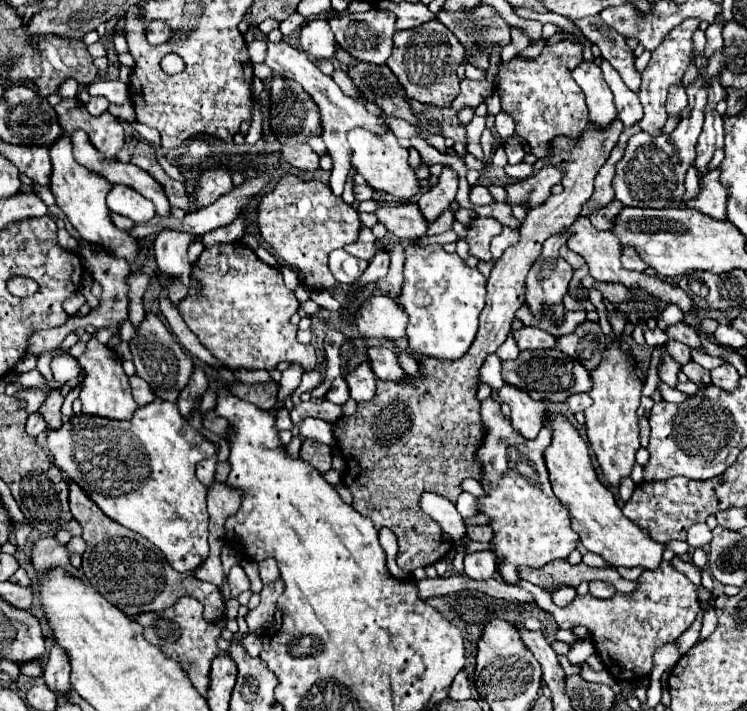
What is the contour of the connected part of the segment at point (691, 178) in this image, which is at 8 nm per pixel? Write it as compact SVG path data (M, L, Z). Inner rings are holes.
M693 165L691 166L684 180L686 191L683 195L683 200L687 201L688 199L693 199L698 194L700 190L699 178L698 178L698 171L696 167Z

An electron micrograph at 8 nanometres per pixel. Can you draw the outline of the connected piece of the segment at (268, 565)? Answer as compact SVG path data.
M266 559L266 561L260 561L260 577L264 583L272 583L278 579L278 567L276 567L276 561L274 559Z

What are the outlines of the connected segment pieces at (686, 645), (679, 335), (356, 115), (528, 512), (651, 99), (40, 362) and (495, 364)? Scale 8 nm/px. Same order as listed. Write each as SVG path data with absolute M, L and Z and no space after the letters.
M713 595L708 604L703 602L700 603L701 611L698 614L696 620L690 626L690 628L677 639L676 644L678 645L678 650L680 653L682 653L682 655L686 654L689 649L696 643L702 627L703 614L708 606L714 607L715 598L716 596Z
M676 323L676 325L668 327L666 333L670 335L670 339L680 341L680 343L688 345L690 349L696 349L696 351L702 351L702 353L704 353L704 345L702 345L698 333L696 333L690 325L686 325L686 323Z
M278 41L278 43L268 43L268 57L266 57L266 65L276 73L276 75L282 75L282 77L288 77L296 83L300 83L306 93L312 95L312 99L316 101L316 105L320 107L320 115L322 115L322 125L324 125L324 143L330 151L330 157L334 161L334 169L332 169L332 175L330 175L330 189L334 195L342 195L344 191L344 181L346 181L346 175L350 171L350 147L348 147L348 141L346 141L346 133L352 129L352 127L368 127L368 131L374 131L378 135L386 133L390 127L388 123L384 121L384 117L378 117L374 113L370 113L360 101L344 95L340 91L340 87L334 83L332 77L324 75L314 63L310 63L308 55L290 47L288 43L284 41Z
M492 397L484 399L482 403L482 421L486 425L486 437L482 447L476 453L476 461L482 463L482 487L490 493L488 497L478 499L480 503L480 511L488 517L492 517L492 529L494 529L494 539L492 539L492 549L496 553L498 559L502 559L500 563L500 577L506 583L516 583L518 581L518 573L516 567L520 565L528 565L528 567L542 567L554 559L566 559L578 545L578 533L570 527L570 513L566 509L566 505L562 505L562 501L554 495L550 481L548 481L548 469L544 463L544 451L550 447L552 441L552 429L550 425L544 425L542 431L538 433L538 437L534 441L526 441L524 437L520 437L508 419L504 419L504 415L500 413L500 403L494 401Z
M690 19L690 21L682 21L682 25L674 27L666 37L664 41L660 43L660 47L652 53L652 59L646 67L646 71L642 73L642 87L640 87L640 103L644 107L644 119L638 123L642 131L646 131L648 135L662 135L662 127L666 123L666 95L668 95L668 87L672 83L678 83L682 81L684 73L686 73L686 67L692 59L692 33L698 29L700 25L699 19Z
M61 349L56 350L57 353L53 353L54 351L44 352L42 353L37 360L36 369L48 380L52 380L52 372L50 369L50 362L52 358L56 355L68 355L68 351L64 351Z
M496 353L486 357L486 361L484 361L482 369L480 369L480 383L488 383L492 387L502 385L504 381L500 377L500 365L502 365L502 361L500 361L500 357Z

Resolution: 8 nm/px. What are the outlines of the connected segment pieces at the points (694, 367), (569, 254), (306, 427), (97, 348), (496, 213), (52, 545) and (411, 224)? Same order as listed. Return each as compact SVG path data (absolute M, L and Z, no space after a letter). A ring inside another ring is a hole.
M688 361L688 363L682 367L682 371L688 375L688 379L690 379L692 383L710 385L710 371L706 371L704 367L700 367L698 363L694 363L694 361Z
M562 245L562 249L560 249L560 255L574 267L574 269L578 269L578 267L582 267L584 265L584 259L578 255L578 253L574 253L572 249L568 249L568 245Z
M306 417L298 423L298 429L300 429L300 435L306 437L306 439L314 439L318 443L326 443L326 445L332 445L334 441L334 435L332 435L332 425L322 421L322 419L316 419L316 417Z
M92 337L86 343L86 351L78 357L80 367L86 371L86 379L82 383L82 391L80 391L80 401L82 401L82 413L86 415L98 415L98 417L106 417L106 419L118 419L118 421L130 421L132 413L136 411L136 401L132 393L130 393L130 383L128 383L128 375L122 369L122 361L118 359L116 353L112 353L112 349L108 349L106 345L98 343L96 337Z
M496 202L492 206L481 207L481 211L482 213L477 213L478 216L493 217L512 229L519 230L521 226L521 222L513 216L512 210L507 204Z
M54 535L36 541L36 545L32 547L32 565L40 575L46 573L48 569L54 569L54 567L64 567L66 571L78 575L78 569L74 569L70 565L66 545L58 543Z
M404 203L404 205L384 205L378 207L376 213L378 223L382 223L392 235L400 237L400 239L420 239L426 229L428 223L422 217L422 213L418 211L418 205L414 203Z

